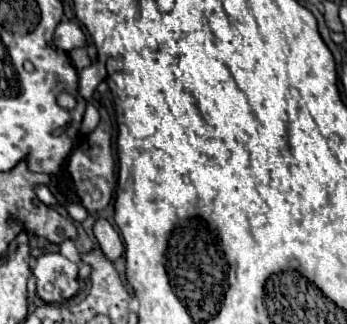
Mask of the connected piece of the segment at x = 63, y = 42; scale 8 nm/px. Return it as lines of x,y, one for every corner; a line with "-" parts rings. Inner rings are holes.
62,21
56,31
54,31
54,45
66,53
70,53
72,49
84,47
86,45
86,37
82,33
82,29
70,21

